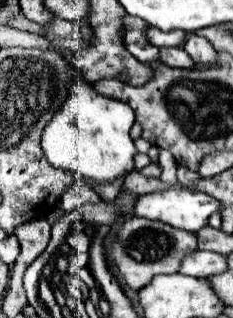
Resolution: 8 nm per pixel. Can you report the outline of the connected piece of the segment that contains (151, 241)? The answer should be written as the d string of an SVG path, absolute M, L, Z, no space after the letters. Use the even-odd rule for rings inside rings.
M132 218L126 220L118 236L108 242L108 256L114 260L118 272L124 276L126 284L132 290L142 290L156 274L174 274L180 270L182 260L192 254L198 248L198 236L196 232L180 230L170 224L164 224L160 220L148 220L148 218Z

